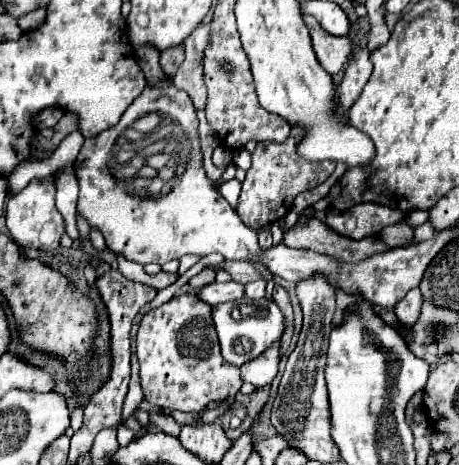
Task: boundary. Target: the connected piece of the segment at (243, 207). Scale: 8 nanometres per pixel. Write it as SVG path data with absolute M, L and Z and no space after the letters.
M294 125L286 141L282 143L264 141L256 145L256 151L252 153L252 167L248 169L246 181L242 183L242 193L238 203L238 215L248 227L258 229L260 225L284 219L284 215L292 209L292 201L298 193L306 189L314 189L334 173L334 167L336 167L334 161L310 163L298 157L296 147L298 147L298 141L302 141L302 137L304 133L298 129L298 125Z

